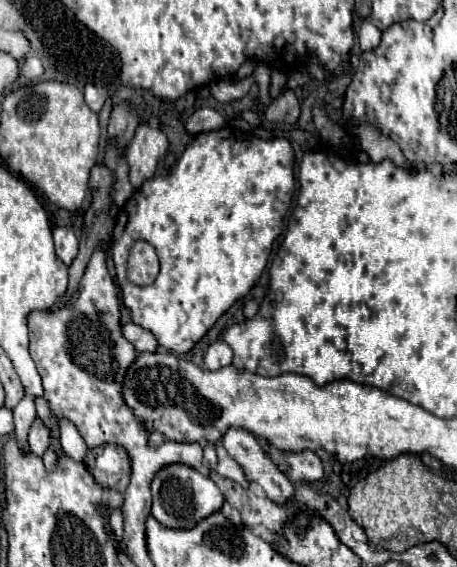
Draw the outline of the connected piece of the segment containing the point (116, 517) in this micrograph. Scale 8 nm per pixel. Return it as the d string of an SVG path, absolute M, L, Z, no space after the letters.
M115 510L111 513L109 522L115 541L120 543L123 535L123 515L121 510Z

